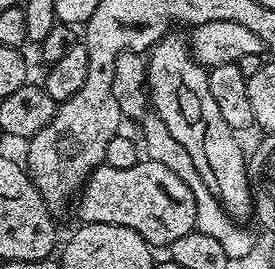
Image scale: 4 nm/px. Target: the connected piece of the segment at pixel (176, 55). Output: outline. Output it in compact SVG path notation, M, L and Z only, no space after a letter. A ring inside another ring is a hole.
M170 31L148 50L147 64L149 67L149 79L147 92L151 102L152 112L171 131L171 139L177 140L181 146L187 147L187 155L191 155L191 163L195 163L195 171L207 183L213 196L219 199L221 206L228 211L234 219L245 219L241 217L250 216L253 213L253 188L249 186L249 170L247 168L247 153L241 150L237 142L238 134L223 120L219 106L211 95L209 86L209 69L193 58L188 40L180 37L180 32Z

